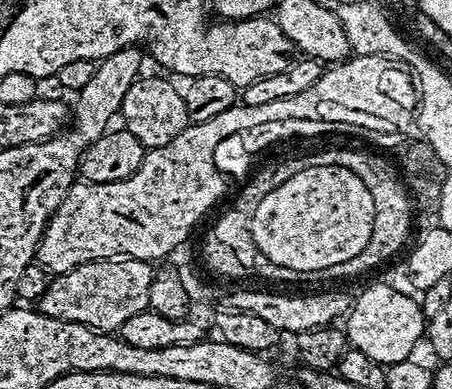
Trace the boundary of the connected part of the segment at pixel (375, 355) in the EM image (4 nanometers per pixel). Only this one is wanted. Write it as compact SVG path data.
M368 286L360 295L355 295L352 308L346 315L346 338L355 349L366 352L370 360L381 364L394 362L407 362L413 357L412 349L415 348L426 334L426 319L421 303L416 302L408 294L395 290L392 286Z

